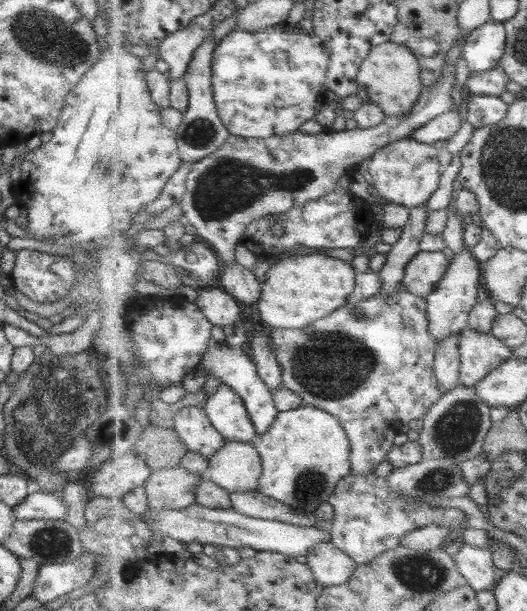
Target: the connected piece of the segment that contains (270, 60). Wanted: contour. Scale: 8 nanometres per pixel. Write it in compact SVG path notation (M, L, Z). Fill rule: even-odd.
M282 23L258 32L230 32L217 46L213 58L213 95L223 123L232 135L244 138L268 139L298 132L306 120L314 120L316 116L316 104L324 98L322 86L327 83L330 63L328 43Z

